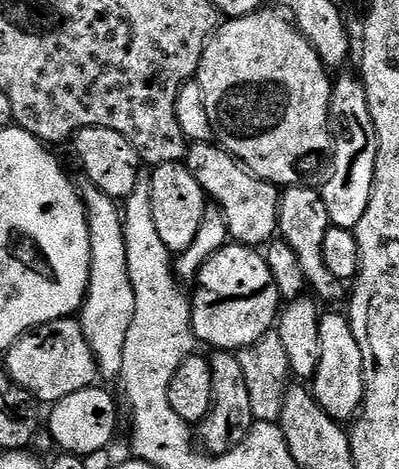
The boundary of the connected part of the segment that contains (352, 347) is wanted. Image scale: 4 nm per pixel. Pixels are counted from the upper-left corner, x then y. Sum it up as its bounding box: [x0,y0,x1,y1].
[310,313,365,424]

